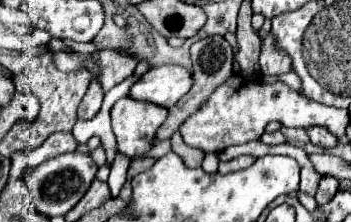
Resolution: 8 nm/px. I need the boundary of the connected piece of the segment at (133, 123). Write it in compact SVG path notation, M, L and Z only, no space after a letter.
M129 97L119 99L111 109L117 149L129 159L145 157L155 145L157 129L165 123L167 113L169 111L159 105L131 101Z

